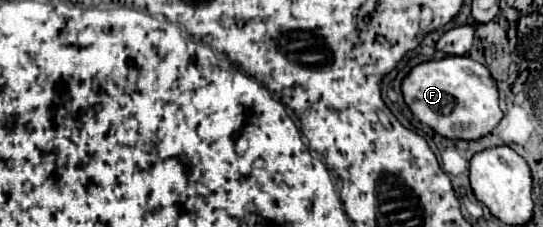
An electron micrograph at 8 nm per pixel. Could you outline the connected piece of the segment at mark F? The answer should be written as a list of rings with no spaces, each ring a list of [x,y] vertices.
[[[446,56],[416,66],[402,82],[402,92],[412,114],[440,136],[452,140],[478,140],[502,120],[496,80],[488,68],[468,56]]]

